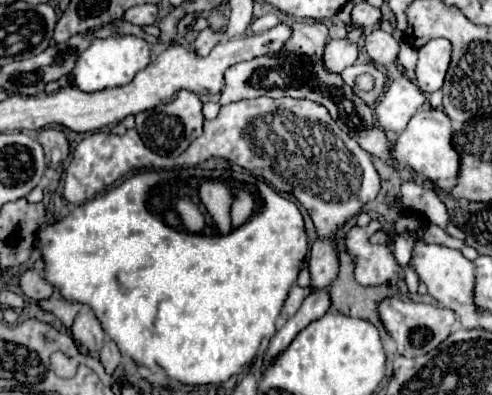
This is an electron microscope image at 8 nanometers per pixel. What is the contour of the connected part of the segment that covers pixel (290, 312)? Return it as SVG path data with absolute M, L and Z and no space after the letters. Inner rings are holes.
M294 284L294 286L290 288L290 292L288 292L286 300L284 300L284 306L282 306L282 314L280 314L280 316L282 316L284 320L292 318L292 316L296 314L296 310L302 306L302 300L304 300L304 296L306 296L306 290Z

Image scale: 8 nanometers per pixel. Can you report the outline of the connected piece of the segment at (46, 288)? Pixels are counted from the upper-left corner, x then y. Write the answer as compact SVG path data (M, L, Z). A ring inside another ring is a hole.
M26 270L24 274L20 274L20 288L28 298L32 298L36 302L46 300L54 294L54 288L36 270Z

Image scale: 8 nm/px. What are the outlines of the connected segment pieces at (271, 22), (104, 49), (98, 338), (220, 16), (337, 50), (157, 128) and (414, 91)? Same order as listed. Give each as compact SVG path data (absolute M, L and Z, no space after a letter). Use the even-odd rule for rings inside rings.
M270 12L270 14L264 14L264 16L256 18L256 20L252 22L252 30L254 30L254 34L260 34L260 32L266 32L266 30L274 28L276 24L280 24L280 18Z
M112 34L106 38L94 38L76 60L76 66L72 70L74 86L82 92L98 92L106 88L116 88L132 82L132 78L144 70L150 62L150 46L144 38L138 38L134 34Z
M82 310L72 326L72 338L82 344L90 354L100 352L100 348L104 346L104 330L98 322L98 318L94 316L92 310Z
M228 6L214 10L214 12L208 16L208 28L210 28L210 30L216 30L216 32L224 32L224 28L226 28L226 24L228 24L228 14L230 14L230 8L228 8Z
M348 2L340 12L338 18L348 26L348 34L346 38L340 40L330 40L326 50L324 50L324 66L330 72L342 72L344 68L352 66L358 58L358 38L362 36L364 28L356 26L352 22L352 2Z
M180 90L176 100L172 100L166 106L160 104L156 108L136 114L136 130L140 138L152 152L160 156L180 156L190 146L190 142L202 134L202 122L202 102L194 92L188 90Z
M394 78L386 84L382 96L374 104L374 114L385 132L398 134L424 102L424 94L416 84L408 78Z

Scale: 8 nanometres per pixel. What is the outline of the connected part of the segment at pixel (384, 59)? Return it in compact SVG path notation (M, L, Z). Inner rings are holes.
M374 30L366 34L366 54L376 66L390 66L396 62L400 52L400 40L394 34L388 34L384 30Z

